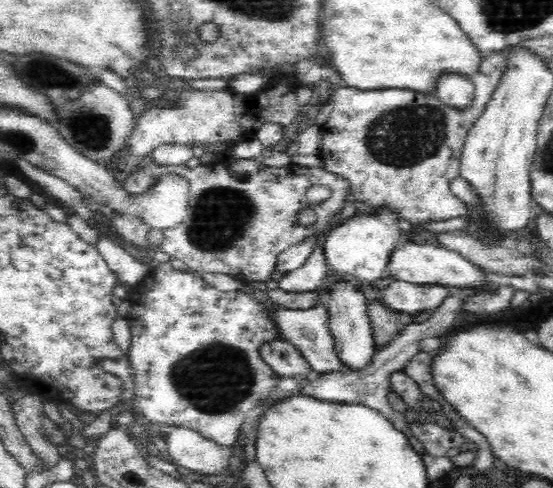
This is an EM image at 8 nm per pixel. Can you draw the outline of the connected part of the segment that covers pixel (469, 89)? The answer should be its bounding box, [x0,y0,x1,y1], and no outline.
[434,76,475,112]

